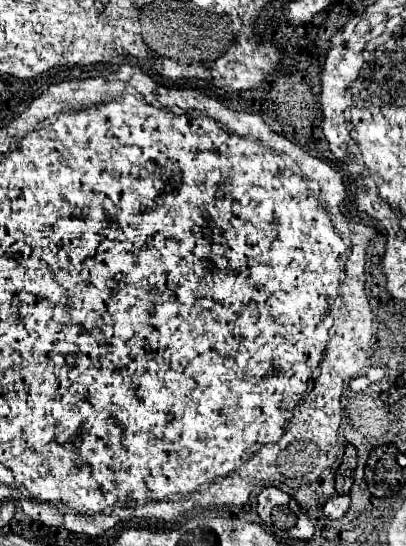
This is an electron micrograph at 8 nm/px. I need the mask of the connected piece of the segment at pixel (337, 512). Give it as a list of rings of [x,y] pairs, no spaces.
[[[332,496],[326,504],[324,504],[324,514],[326,518],[340,518],[344,516],[344,512],[350,506],[350,496]]]

